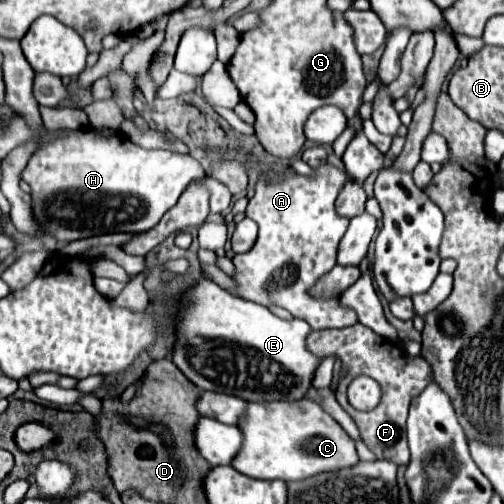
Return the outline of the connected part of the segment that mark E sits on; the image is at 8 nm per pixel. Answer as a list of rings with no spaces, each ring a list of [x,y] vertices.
[[[204,279],[182,299],[178,339],[172,361],[202,391],[226,393],[252,403],[300,401],[312,387],[314,373],[322,361],[318,355],[310,353],[306,345],[306,337],[310,331],[312,329],[304,319],[280,319],[266,307],[236,297],[216,283]]]

